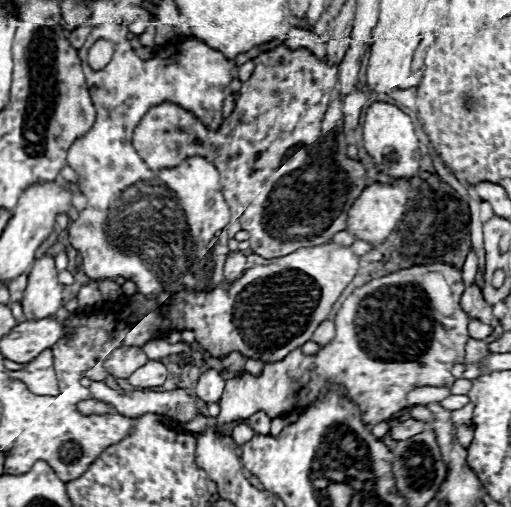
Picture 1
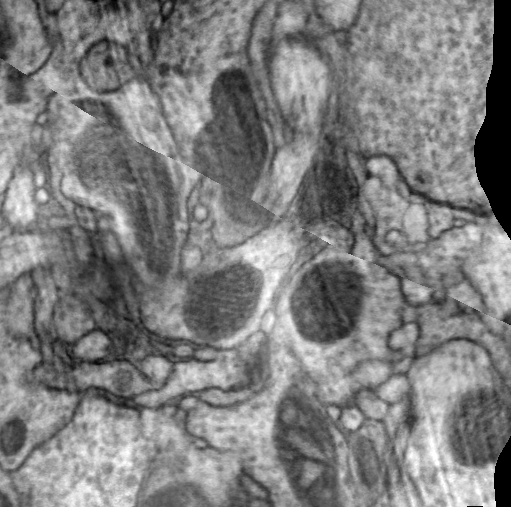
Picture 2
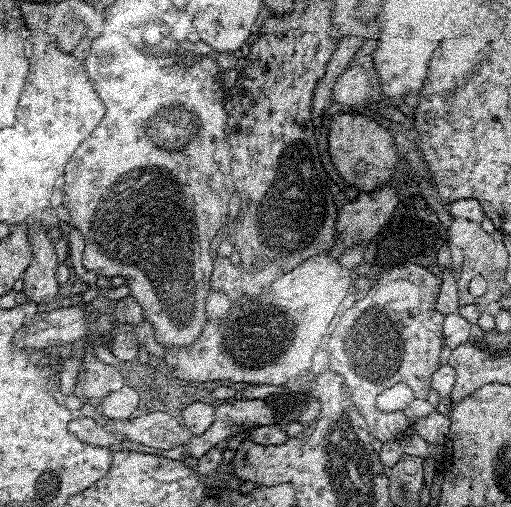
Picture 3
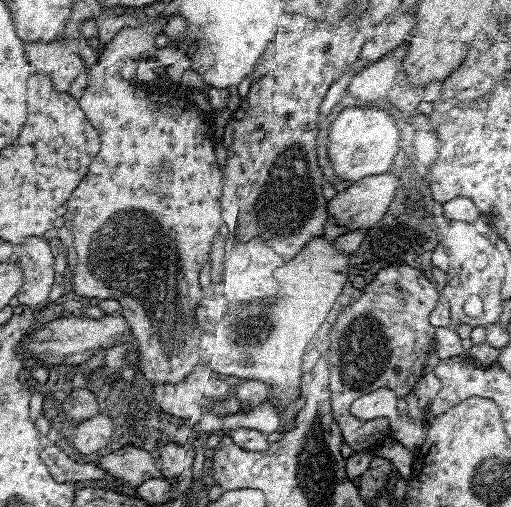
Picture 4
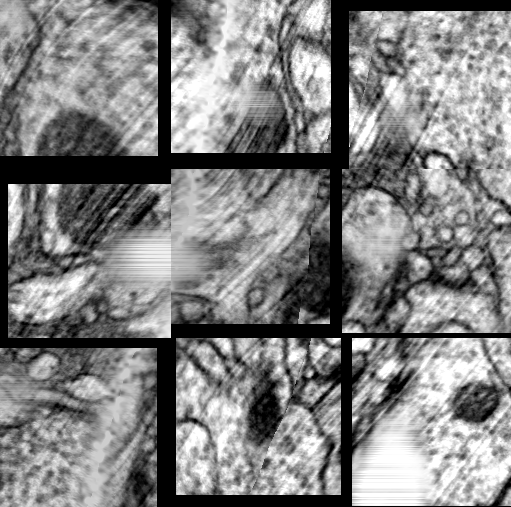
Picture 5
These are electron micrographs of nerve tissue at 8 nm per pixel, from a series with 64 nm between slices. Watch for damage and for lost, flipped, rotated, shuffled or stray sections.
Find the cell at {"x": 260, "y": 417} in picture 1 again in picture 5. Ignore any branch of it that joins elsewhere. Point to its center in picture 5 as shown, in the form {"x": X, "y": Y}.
{"x": 205, "y": 354}

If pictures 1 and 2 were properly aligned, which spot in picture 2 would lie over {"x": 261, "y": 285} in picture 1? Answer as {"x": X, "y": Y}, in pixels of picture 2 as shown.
{"x": 212, "y": 278}

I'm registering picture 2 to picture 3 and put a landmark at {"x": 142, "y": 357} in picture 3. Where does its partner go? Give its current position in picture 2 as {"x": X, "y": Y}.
{"x": 117, "y": 300}

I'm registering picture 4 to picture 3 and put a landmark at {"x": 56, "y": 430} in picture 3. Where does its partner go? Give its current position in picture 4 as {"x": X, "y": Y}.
{"x": 25, "y": 460}

